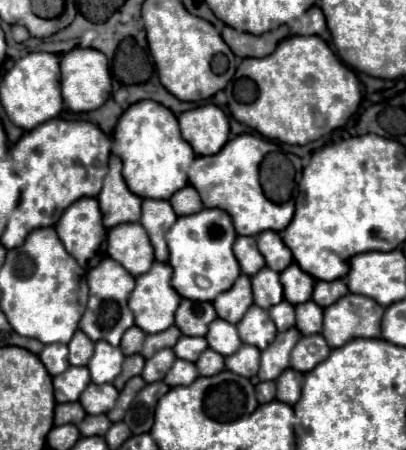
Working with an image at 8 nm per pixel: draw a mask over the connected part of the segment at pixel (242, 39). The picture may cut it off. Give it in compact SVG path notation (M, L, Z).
M286 24L272 30L272 32L266 32L264 36L252 36L248 32L238 32L230 26L226 26L222 30L222 38L232 48L234 54L240 54L240 58L248 58L248 56L258 58L260 54L268 56L274 52L276 44L286 36L290 36L290 28Z

